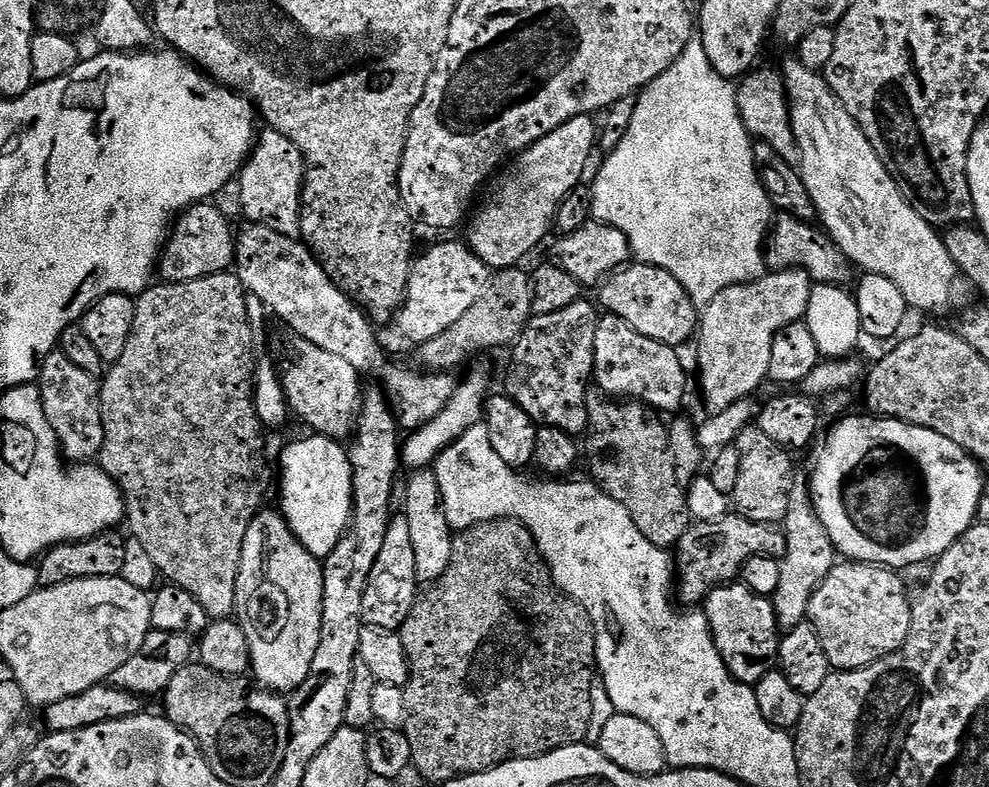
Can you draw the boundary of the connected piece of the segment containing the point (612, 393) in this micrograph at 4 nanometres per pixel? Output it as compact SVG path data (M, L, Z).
M601 315L594 334L592 374L595 387L608 398L634 400L637 404L655 408L660 414L679 413L680 403L688 392L688 376L684 373L680 354L675 348L654 342L654 338L646 338L646 334L638 334L638 330L626 326L622 318Z

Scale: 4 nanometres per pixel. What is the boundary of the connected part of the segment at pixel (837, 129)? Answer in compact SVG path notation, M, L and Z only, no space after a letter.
M789 58L782 67L784 88L788 91L788 102L792 109L792 129L800 151L800 177L806 182L806 190L810 190L810 198L814 198L816 215L823 231L842 250L842 254L857 269L864 272L882 274L882 278L890 278L902 290L902 298L906 298L909 309L920 312L944 312L955 304L963 305L966 281L960 275L958 266L954 266L954 258L944 245L944 237L933 225L927 224L910 206L910 202L896 185L896 180L886 170L882 158L870 146L866 134L850 118L839 98L830 90L821 73L802 66L802 62Z

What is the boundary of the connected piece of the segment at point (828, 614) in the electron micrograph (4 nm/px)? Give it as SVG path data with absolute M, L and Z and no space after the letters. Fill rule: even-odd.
M838 562L810 598L807 623L818 630L833 670L868 668L897 652L910 634L912 600L899 571L883 564Z

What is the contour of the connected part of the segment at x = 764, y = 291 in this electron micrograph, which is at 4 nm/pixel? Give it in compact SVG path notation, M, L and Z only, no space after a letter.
M787 268L784 272L768 272L749 284L730 286L702 309L698 320L700 388L709 413L749 399L756 394L752 392L759 390L760 383L768 380L774 334L782 326L790 326L790 322L804 320L813 287L813 280L803 269Z

